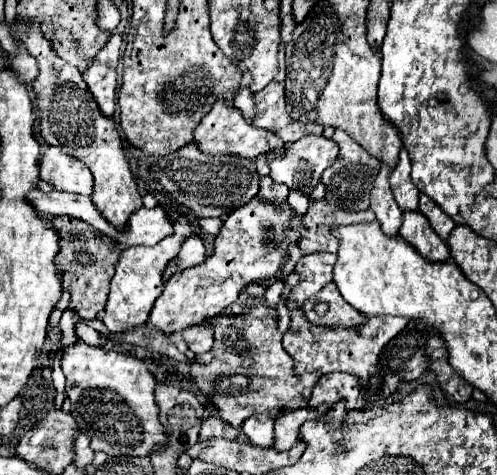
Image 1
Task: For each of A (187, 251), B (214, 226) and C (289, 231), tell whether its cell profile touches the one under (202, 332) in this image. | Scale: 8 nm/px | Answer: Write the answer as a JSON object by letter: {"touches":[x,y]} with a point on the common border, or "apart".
{"A":"apart","B":"apart","C":{"touches":[196,326]}}

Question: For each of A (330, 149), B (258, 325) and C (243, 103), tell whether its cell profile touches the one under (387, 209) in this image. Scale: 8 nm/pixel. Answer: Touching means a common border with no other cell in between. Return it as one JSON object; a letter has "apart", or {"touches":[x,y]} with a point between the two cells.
{"A":"apart","B":"apart","C":"apart"}

